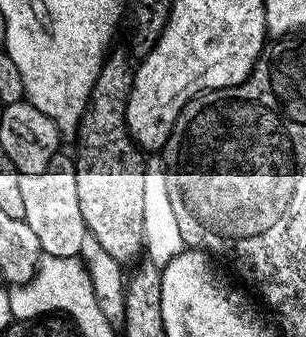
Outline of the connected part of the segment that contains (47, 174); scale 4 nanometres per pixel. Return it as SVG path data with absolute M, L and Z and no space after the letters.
M47 168L40 174L22 174L20 192L24 199L24 218L28 228L36 232L45 257L76 258L88 237L84 216L80 216L80 200L76 200L76 176L73 169Z

